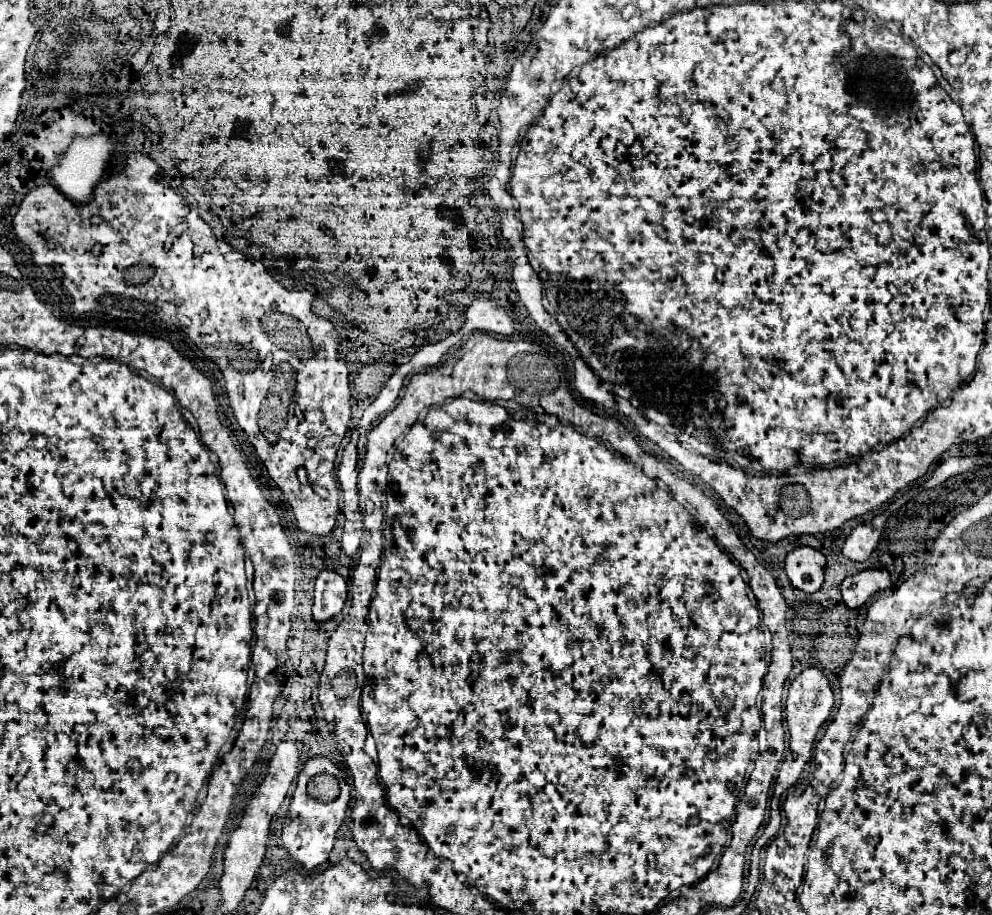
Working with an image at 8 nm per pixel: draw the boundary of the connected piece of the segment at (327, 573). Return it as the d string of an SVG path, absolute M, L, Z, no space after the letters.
M323 570L315 582L315 598L313 598L313 618L315 622L331 620L341 612L347 600L347 582L341 574L333 570Z

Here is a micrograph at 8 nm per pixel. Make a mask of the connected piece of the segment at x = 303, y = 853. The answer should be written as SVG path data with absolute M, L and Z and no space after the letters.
M323 756L309 758L305 762L303 770L299 772L297 788L293 792L293 802L291 802L289 812L285 816L285 822L283 822L283 846L291 854L291 858L295 862L303 864L303 868L307 868L307 870L313 870L319 864L327 862L327 856L333 850L335 834L337 834L337 830L339 830L339 826L341 826L341 822L345 818L345 810L347 810L347 808L329 808L331 802L329 804L321 804L315 798L309 798L309 794L307 794L307 782L315 774L335 774L339 778L339 784L347 786L345 780L343 780L343 776L339 774L339 768L329 758L323 758Z

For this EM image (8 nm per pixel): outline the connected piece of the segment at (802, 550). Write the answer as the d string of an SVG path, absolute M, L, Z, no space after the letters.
M797 546L785 558L785 572L791 584L807 594L817 592L823 584L825 554L811 546Z

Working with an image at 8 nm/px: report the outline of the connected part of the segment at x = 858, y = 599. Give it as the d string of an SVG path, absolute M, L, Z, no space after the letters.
M873 568L873 570L861 570L855 576L847 576L841 584L843 602L849 608L861 606L869 596L875 592L881 592L893 584L889 570L885 568Z

